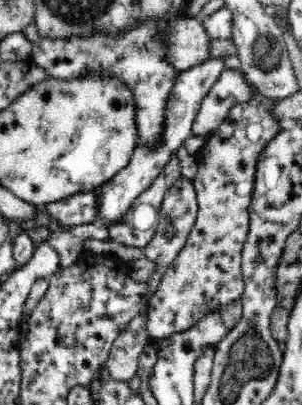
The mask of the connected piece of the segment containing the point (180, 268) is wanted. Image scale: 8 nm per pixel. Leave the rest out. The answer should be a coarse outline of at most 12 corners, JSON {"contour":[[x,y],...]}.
{"contour":[[255,91],[197,151],[197,219],[146,305],[152,339],[242,297]]}

